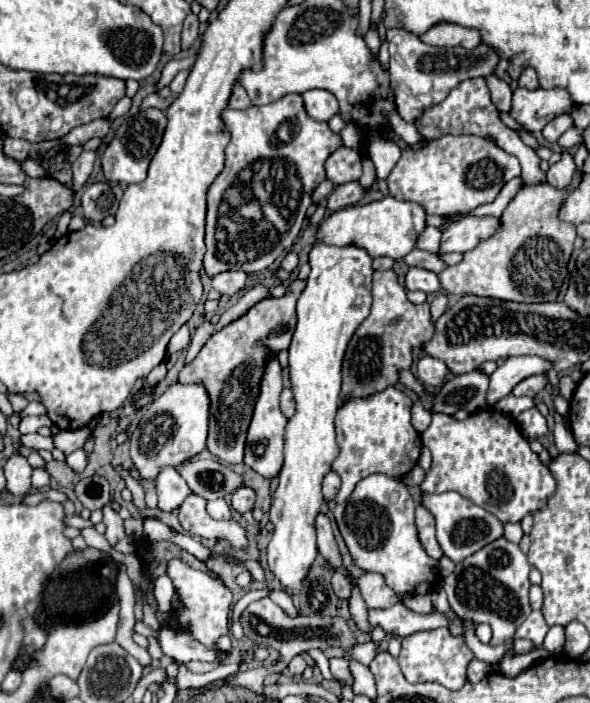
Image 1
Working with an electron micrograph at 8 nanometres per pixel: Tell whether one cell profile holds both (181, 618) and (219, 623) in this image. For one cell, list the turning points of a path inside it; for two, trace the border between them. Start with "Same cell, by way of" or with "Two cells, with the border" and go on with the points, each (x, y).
Same cell, by way of (183, 617)

